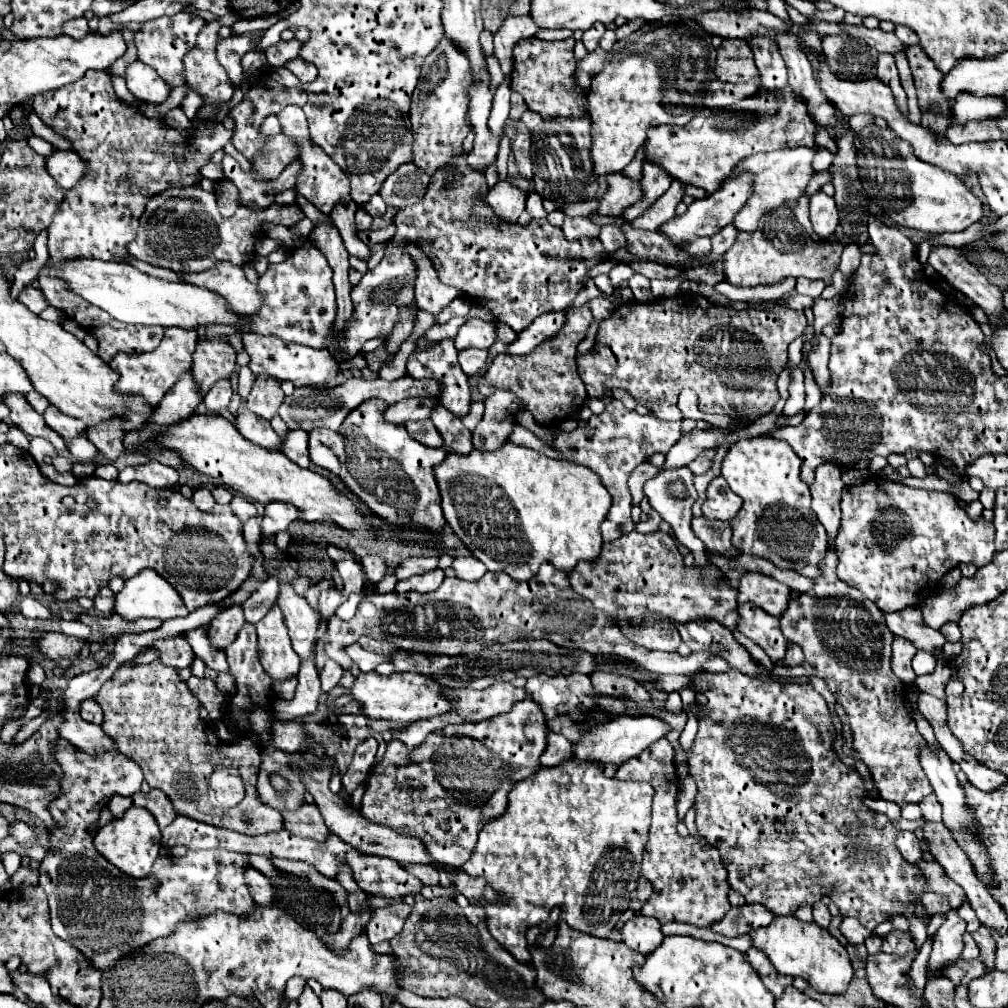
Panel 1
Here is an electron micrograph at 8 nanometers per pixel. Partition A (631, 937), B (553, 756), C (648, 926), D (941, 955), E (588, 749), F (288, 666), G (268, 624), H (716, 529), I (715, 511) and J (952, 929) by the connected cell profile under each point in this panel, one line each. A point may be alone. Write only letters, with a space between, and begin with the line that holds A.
A C
B
D J
E
F G
H
I

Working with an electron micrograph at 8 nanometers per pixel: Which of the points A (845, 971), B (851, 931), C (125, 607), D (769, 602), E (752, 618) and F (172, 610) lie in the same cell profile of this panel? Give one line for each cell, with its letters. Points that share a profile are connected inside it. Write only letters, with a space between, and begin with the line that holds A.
A
B
C F
D
E

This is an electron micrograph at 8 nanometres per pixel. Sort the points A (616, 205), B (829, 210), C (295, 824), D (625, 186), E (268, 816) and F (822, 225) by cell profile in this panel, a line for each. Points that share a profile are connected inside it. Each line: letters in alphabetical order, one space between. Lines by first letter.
A D
B F
C
E

